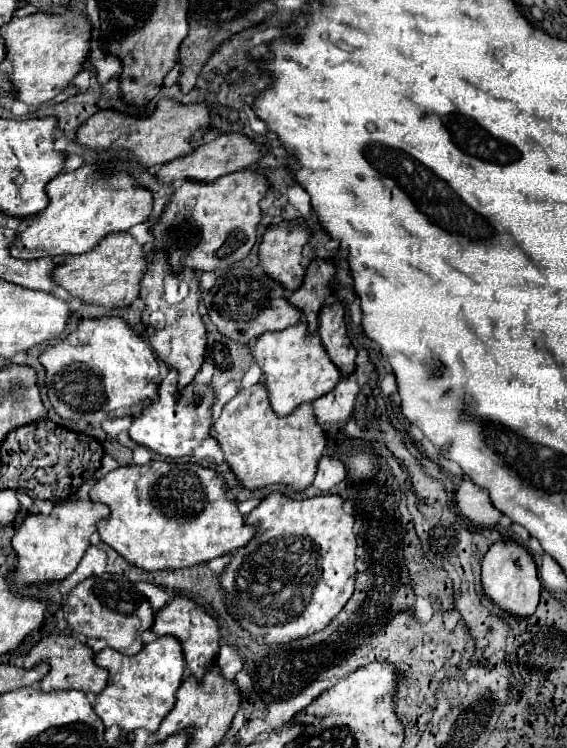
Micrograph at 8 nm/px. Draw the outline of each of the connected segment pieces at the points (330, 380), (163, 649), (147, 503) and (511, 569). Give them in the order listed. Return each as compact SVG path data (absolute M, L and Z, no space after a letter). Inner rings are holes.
M296 324L282 332L264 332L250 354L264 374L262 384L266 386L270 406L278 416L288 416L296 406L328 394L342 380L342 374L328 358L318 334L308 334L306 324Z
M172 636L156 638L154 642L144 644L134 656L124 656L116 650L104 648L94 656L94 662L96 666L106 668L110 674L106 688L96 696L94 702L96 716L104 722L104 728L120 726L124 732L134 732L138 728L156 732L162 718L172 710L176 702L176 690L182 684L184 654L180 642Z
M150 462L146 466L120 466L100 478L90 490L92 502L102 502L110 508L110 516L96 524L100 540L114 548L122 558L142 570L166 570L166 568L190 568L204 564L212 558L232 554L246 546L254 534L252 526L244 524L236 502L230 502L224 492L224 478L212 468L198 464L176 462Z
M496 542L482 560L482 592L506 614L514 618L530 618L536 612L538 598L540 598L540 580L538 570L532 556L526 548L518 544L504 544Z

